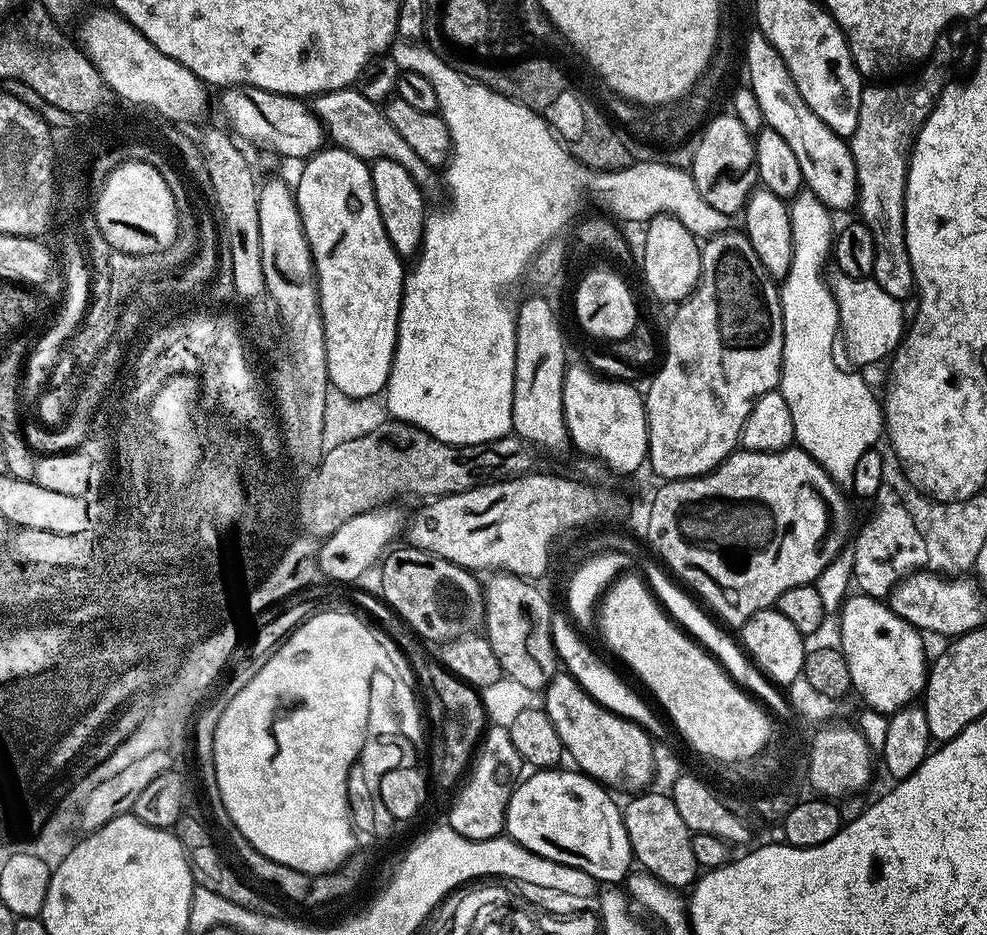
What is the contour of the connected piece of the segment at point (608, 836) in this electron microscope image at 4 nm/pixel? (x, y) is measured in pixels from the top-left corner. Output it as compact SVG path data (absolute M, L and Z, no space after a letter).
M536 770L531 773L533 776L525 775L517 783L508 803L507 835L526 850L542 858L550 858L554 862L562 862L578 870L586 870L586 874L593 876L601 885L619 885L634 868L632 847L626 834L621 805L612 801L613 793L600 781L585 776L579 770L560 771Z

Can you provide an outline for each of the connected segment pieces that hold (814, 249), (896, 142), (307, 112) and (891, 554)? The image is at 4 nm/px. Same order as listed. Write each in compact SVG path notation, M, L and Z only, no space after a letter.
M802 190L790 201L792 218L792 261L790 270L779 285L782 322L784 323L784 361L780 367L778 390L790 406L790 418L794 422L795 443L804 452L810 453L820 463L822 470L830 474L835 484L851 485L858 458L866 450L874 448L878 440L885 435L884 410L881 401L876 401L873 385L864 381L859 371L847 372L836 361L840 319L838 306L830 284L824 281L824 263L829 263L834 252L833 213L819 198L807 190Z
M945 34L938 38L932 55L923 61L921 68L924 69L917 74L913 84L872 82L865 87L864 93L860 95L858 126L850 137L850 147L858 177L858 204L859 207L865 208L863 219L870 225L876 237L878 279L882 290L886 290L886 294L897 298L905 298L904 296L908 295L911 297L916 287L904 237L904 195L906 194L906 178L908 177L908 157L912 155L912 146L916 143L920 127L935 108L936 99L942 94L942 90L950 83L948 71L951 70L952 63L956 60L956 52L952 49L950 36Z
M234 84L225 87L221 92L224 93L220 96L220 108L228 119L227 127L241 141L249 140L260 148L269 148L270 151L297 162L308 160L325 147L324 126L301 97L278 94L249 84Z
M884 482L878 488L878 494L872 498L872 504L874 512L871 520L861 530L859 527L852 542L852 574L855 587L858 586L863 595L885 599L905 577L927 567L928 553L918 526L904 506L901 493Z

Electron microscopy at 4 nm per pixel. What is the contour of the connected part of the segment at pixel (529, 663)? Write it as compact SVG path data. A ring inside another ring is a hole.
M491 573L485 578L484 634L498 657L501 671L515 682L532 690L543 691L556 676L560 666L551 637L551 614L554 611L543 592L525 577Z

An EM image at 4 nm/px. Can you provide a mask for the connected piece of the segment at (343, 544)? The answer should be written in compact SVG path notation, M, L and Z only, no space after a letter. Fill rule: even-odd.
M396 506L371 508L369 512L363 512L354 518L350 518L348 524L343 524L338 530L323 539L318 554L319 573L323 577L328 576L336 582L357 583L358 578L379 563L387 548L394 542L392 541L394 536L399 530L401 533L405 524L406 516L403 516L396 509Z

